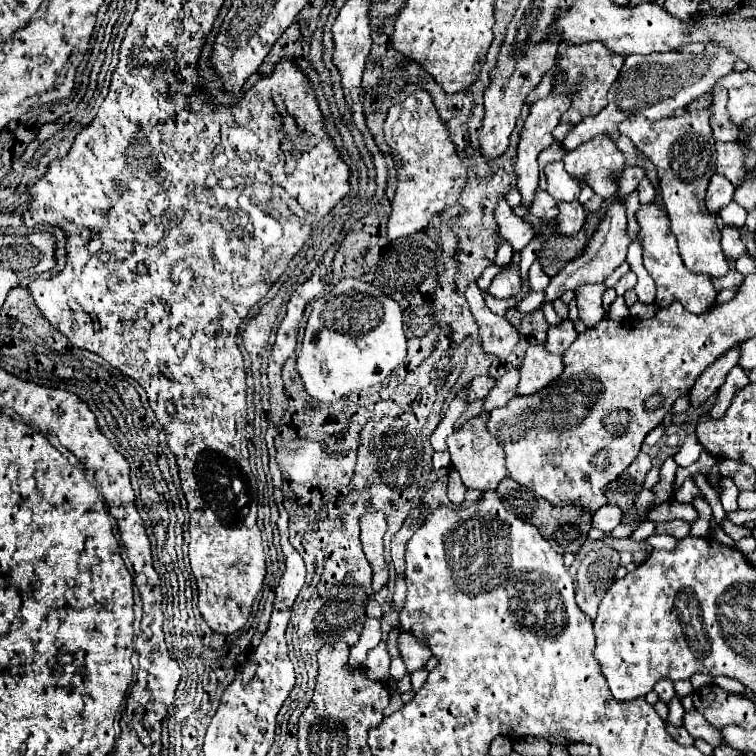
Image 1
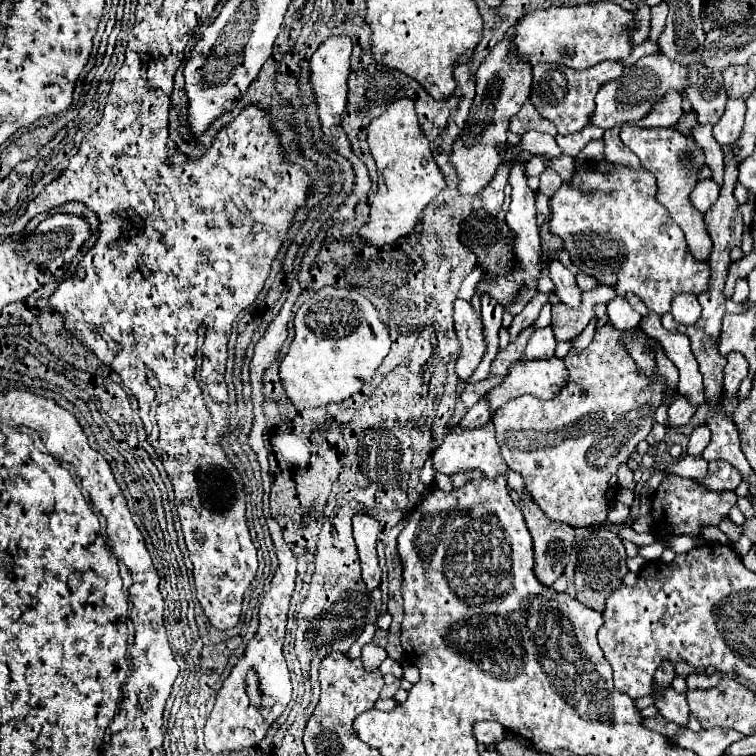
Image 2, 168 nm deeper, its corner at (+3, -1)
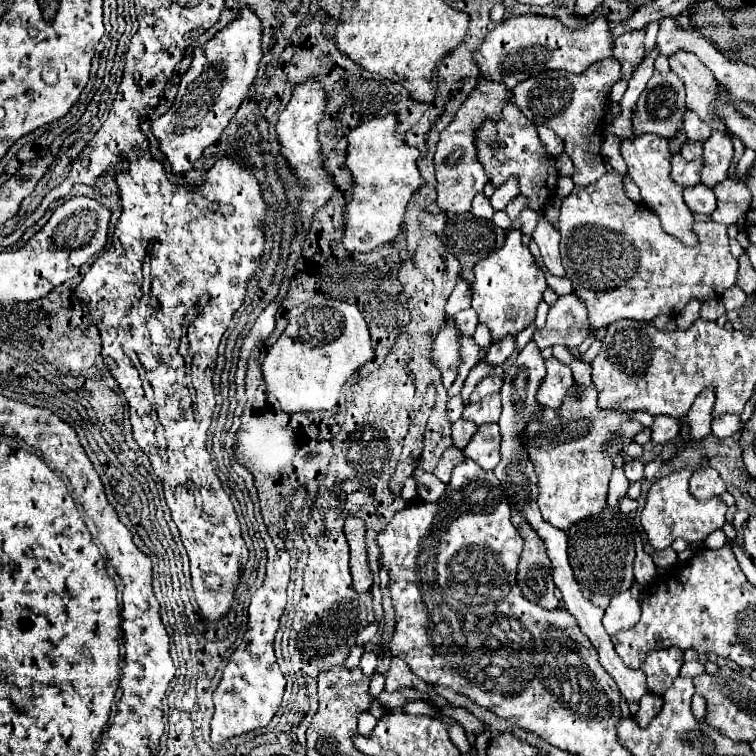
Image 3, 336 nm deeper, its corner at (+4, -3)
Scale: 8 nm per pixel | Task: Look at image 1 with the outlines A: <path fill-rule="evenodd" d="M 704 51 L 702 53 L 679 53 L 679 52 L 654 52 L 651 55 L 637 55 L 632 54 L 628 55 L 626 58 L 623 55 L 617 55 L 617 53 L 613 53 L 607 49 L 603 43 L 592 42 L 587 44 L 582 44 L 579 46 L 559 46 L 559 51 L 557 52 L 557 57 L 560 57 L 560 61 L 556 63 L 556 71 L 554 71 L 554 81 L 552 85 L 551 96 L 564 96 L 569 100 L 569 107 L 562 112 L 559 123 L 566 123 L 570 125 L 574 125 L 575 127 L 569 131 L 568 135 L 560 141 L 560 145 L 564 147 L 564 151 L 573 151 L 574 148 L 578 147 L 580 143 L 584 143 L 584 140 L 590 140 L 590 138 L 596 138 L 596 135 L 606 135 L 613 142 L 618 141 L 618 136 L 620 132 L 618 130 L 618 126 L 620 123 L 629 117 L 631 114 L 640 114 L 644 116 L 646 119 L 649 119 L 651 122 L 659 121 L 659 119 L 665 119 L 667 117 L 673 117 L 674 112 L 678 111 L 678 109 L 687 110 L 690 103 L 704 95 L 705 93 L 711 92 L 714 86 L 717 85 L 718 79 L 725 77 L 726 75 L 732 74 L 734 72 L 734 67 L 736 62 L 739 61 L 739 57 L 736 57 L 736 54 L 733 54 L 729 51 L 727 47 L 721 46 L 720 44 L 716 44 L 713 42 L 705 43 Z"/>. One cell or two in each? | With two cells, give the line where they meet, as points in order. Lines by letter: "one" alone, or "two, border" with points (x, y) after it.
A: two, border (625, 58), (607, 89), (607, 102), (604, 106), (574, 125)

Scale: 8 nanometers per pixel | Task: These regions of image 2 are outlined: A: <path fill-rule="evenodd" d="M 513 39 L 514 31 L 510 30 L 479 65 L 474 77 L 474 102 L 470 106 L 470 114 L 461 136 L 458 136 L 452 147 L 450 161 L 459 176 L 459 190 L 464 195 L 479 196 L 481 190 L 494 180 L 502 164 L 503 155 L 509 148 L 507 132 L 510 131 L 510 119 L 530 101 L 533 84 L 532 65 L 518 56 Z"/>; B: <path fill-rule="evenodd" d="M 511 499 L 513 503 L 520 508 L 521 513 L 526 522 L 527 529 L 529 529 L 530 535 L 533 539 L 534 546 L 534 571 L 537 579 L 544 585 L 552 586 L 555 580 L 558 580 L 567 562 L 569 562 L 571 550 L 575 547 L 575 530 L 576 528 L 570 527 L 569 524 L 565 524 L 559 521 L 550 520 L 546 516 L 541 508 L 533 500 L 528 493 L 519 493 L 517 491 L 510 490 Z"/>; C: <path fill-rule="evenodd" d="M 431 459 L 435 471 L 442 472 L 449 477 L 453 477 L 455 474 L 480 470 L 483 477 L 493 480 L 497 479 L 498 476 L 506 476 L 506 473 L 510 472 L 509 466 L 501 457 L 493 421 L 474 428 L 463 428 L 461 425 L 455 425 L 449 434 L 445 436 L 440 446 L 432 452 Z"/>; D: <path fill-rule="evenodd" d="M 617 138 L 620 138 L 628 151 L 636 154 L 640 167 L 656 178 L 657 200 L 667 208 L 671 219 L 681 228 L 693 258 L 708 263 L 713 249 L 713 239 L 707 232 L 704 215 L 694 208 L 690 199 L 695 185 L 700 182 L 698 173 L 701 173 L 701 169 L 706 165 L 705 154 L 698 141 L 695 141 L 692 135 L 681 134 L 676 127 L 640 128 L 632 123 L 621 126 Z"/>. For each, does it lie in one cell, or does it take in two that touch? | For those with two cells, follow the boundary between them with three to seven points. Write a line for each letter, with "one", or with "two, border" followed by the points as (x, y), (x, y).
A: one
B: one
C: one
D: one

